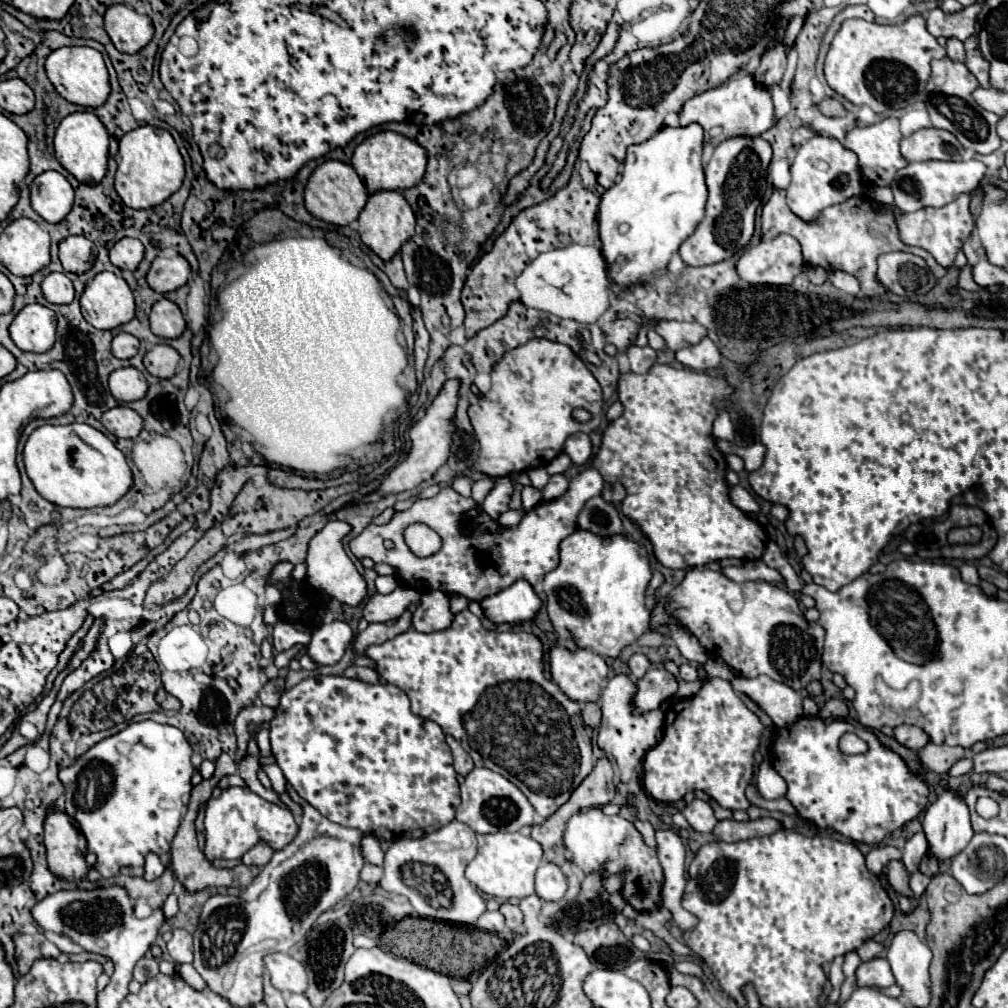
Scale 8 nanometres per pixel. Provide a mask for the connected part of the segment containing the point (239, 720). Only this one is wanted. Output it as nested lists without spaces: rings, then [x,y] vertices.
[[[252,704],[250,708],[244,708],[238,716],[236,716],[236,736],[238,736],[238,754],[236,754],[236,762],[244,756],[246,750],[246,726],[250,722],[270,722],[274,718],[274,710],[268,706],[256,706]]]

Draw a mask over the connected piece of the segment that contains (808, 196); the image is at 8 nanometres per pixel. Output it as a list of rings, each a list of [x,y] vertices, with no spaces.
[[[812,136],[806,144],[802,144],[796,152],[796,158],[790,166],[792,182],[788,186],[788,206],[802,220],[814,220],[820,210],[832,204],[840,204],[852,196],[862,194],[862,180],[858,158],[854,152],[844,148],[836,138],[828,136]]]

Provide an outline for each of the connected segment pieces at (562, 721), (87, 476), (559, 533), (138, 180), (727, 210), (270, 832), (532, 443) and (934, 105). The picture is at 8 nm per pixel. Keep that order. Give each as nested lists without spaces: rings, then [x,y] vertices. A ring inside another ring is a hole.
[[[462,610],[460,614],[454,616],[450,628],[446,628],[442,632],[422,634],[422,632],[408,630],[408,632],[402,632],[396,638],[384,642],[384,644],[368,646],[364,654],[376,662],[376,672],[380,674],[380,678],[384,682],[396,684],[400,690],[404,690],[408,694],[408,698],[412,702],[412,712],[416,716],[422,716],[422,718],[438,722],[442,726],[444,734],[454,736],[462,744],[462,748],[472,756],[476,766],[486,766],[486,768],[496,770],[498,774],[506,776],[514,786],[518,786],[528,796],[530,804],[536,808],[536,812],[542,818],[552,816],[564,802],[568,802],[568,798],[578,788],[578,784],[592,772],[592,768],[594,768],[594,760],[592,760],[592,732],[594,730],[584,724],[584,720],[580,716],[580,702],[570,700],[554,682],[546,680],[544,670],[542,670],[544,668],[544,664],[542,664],[542,642],[536,636],[532,636],[532,634],[528,634],[524,630],[512,630],[512,632],[492,632],[492,630],[486,630],[472,612]]]
[[[88,424],[36,428],[24,446],[24,466],[38,494],[52,504],[70,508],[110,506],[132,486],[132,472],[124,454],[100,430]]]
[[[586,468],[570,480],[570,486],[564,496],[542,502],[534,510],[526,512],[518,526],[502,526],[498,520],[486,516],[486,512],[478,510],[478,504],[472,498],[458,494],[452,488],[442,488],[436,496],[426,500],[416,500],[408,510],[396,512],[392,520],[384,526],[368,524],[356,538],[350,540],[350,550],[356,558],[368,556],[374,562],[384,562],[396,568],[398,580],[414,588],[420,594],[428,594],[434,590],[446,592],[448,596],[464,596],[472,602],[482,602],[486,596],[492,596],[516,580],[526,580],[536,586],[542,582],[546,572],[558,566],[558,548],[560,542],[576,530],[576,516],[582,510],[584,502],[602,492],[602,476],[594,468]],[[462,518],[470,520],[470,530],[462,530]],[[410,524],[426,524],[440,538],[442,548],[428,556],[420,558],[412,554],[404,542],[404,530]],[[390,538],[396,544],[396,552],[388,552],[382,542]],[[502,548],[502,550],[494,550]]]
[[[138,126],[134,132],[126,132],[120,140],[118,170],[114,186],[122,202],[130,208],[152,208],[172,196],[184,180],[184,160],[172,134],[156,126]]]
[[[734,136],[720,142],[706,164],[708,202],[702,222],[680,246],[680,256],[688,266],[706,266],[730,258],[744,248],[754,232],[756,210],[766,192],[766,170],[772,146],[762,136]]]
[[[230,787],[222,790],[218,798],[210,798],[206,806],[206,848],[204,854],[208,860],[214,858],[242,858],[258,840],[266,840],[274,850],[284,848],[296,834],[298,824],[294,816],[285,808],[264,800],[248,787]]]
[[[546,338],[528,340],[506,352],[494,364],[492,388],[468,408],[480,452],[474,472],[500,478],[548,464],[564,450],[564,440],[576,432],[590,434],[602,418],[602,388],[584,360],[570,346]],[[584,408],[592,414],[588,422],[574,420],[572,412]]]
[[[944,56],[942,60],[932,62],[932,76],[926,84],[926,94],[928,94],[926,106],[930,110],[928,114],[930,114],[934,128],[944,128],[944,130],[952,132],[964,148],[970,148],[980,154],[990,154],[990,152],[998,150],[998,146],[1000,146],[1000,136],[996,134],[996,122],[1000,118],[988,110],[982,110],[972,100],[972,90],[976,86],[978,86],[978,80],[966,68],[964,62],[950,60],[948,56]]]

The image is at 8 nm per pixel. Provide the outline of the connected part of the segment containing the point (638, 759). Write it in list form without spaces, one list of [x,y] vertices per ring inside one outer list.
[[[614,698],[602,706],[602,724],[598,730],[598,746],[618,764],[618,768],[622,772],[620,780],[623,783],[628,783],[632,778],[641,778],[643,774],[642,758],[656,744],[656,734],[662,726],[662,720],[664,720],[662,710],[652,710],[648,714],[634,716],[630,698]]]

